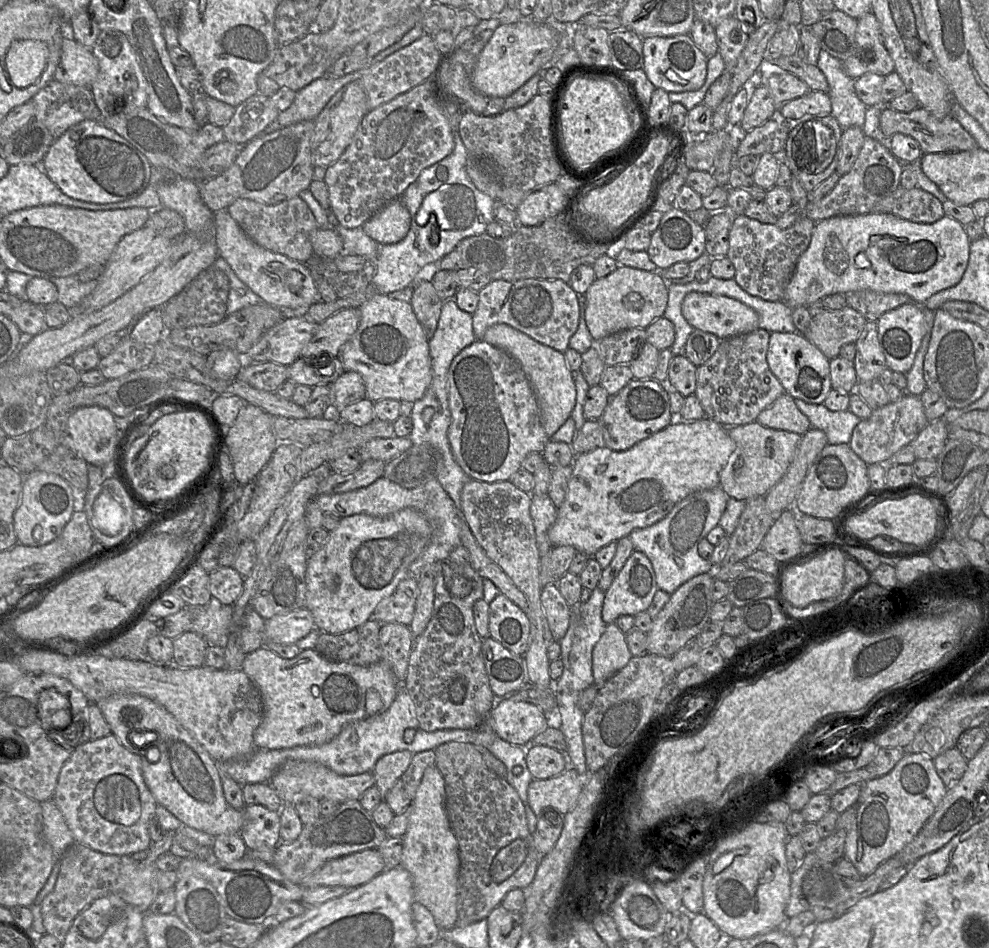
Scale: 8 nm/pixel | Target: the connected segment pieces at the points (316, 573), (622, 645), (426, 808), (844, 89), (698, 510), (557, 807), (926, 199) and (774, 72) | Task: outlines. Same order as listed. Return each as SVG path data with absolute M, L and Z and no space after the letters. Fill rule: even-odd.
M407 508L385 516L342 517L326 543L307 560L306 607L321 632L337 634L371 618L377 604L409 576L409 567L429 544L432 526L420 512Z
M616 622L607 624L592 651L594 685L600 689L610 677L627 665L631 657L625 634Z
M436 765L425 769L420 785L411 803L408 826L403 835L403 850L400 866L406 869L413 881L414 901L425 906L432 914L440 930L455 927L457 921L457 883L460 867L458 842L451 828L446 811L445 780Z
M821 48L818 52L816 66L825 75L829 85L831 115L842 129L850 126L862 128L868 106L858 98L854 79L845 73L842 61Z
M720 486L696 491L677 503L660 521L645 528L635 529L629 535L634 550L643 552L652 563L660 590L671 595L691 578L714 571L715 567L699 555L698 545L719 525L728 498Z
M574 767L552 778L533 779L528 787L528 803L537 818L547 811L565 815L577 803L583 776Z
M901 186L896 191L879 201L871 213L893 214L915 223L934 223L945 216L943 203L935 196L923 189L916 187L905 189Z
M765 59L760 63L760 68L756 73L754 72L753 77L758 75L762 77L762 80L766 80L771 93L776 99L777 105L779 101L802 95L810 89L796 75L771 64Z

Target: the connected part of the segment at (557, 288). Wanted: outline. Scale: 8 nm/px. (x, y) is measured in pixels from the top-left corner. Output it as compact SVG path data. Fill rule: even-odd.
M492 280L478 292L478 296L478 306L472 314L476 340L482 340L489 327L504 323L564 353L569 348L570 338L578 329L580 308L577 293L562 280Z

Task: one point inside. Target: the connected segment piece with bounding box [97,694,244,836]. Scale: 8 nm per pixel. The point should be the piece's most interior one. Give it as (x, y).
(186, 780)

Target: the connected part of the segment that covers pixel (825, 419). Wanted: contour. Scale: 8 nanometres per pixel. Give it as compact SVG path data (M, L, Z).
M794 398L796 406L809 419L812 429L822 430L828 444L849 444L854 428L861 422L849 409L831 411L822 404Z

